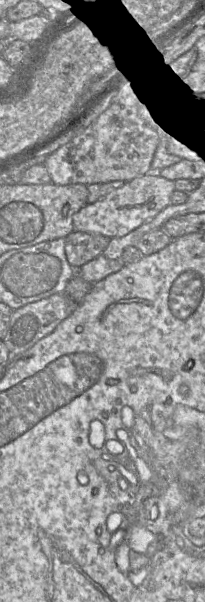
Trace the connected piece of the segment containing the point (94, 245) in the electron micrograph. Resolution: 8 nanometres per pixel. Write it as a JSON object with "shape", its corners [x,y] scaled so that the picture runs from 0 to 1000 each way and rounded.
{"shape":[[[356,384],[317,395],[317,422],[332,437],[385,449],[424,435],[478,427],[527,409],[541,395],[400,384]]]}

